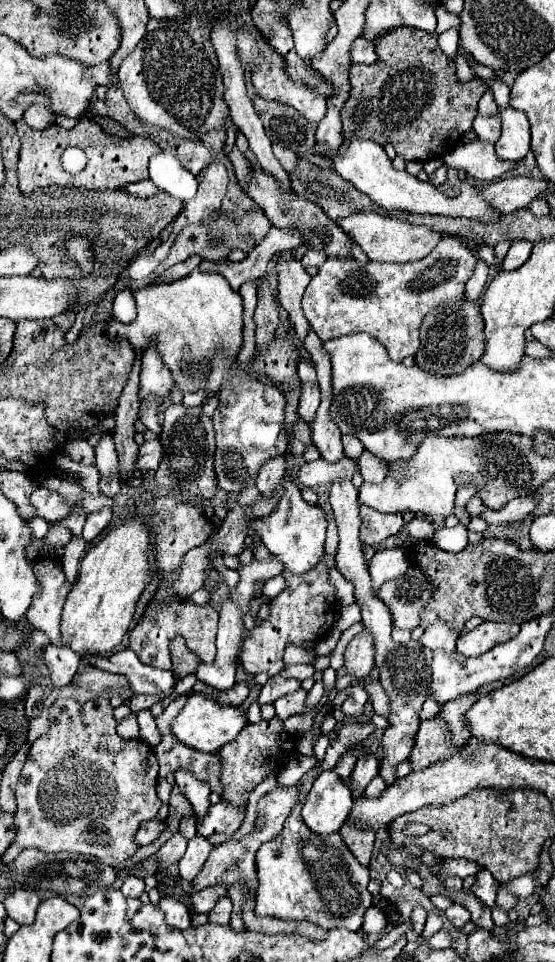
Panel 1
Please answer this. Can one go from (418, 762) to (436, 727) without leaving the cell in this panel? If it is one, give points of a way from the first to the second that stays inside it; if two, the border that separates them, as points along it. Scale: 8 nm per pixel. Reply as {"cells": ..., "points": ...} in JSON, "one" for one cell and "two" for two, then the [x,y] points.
{"cells":"one","points":[[432,748]]}

